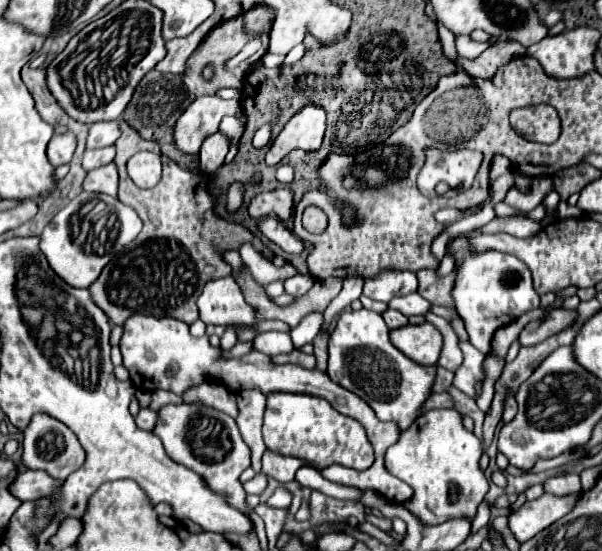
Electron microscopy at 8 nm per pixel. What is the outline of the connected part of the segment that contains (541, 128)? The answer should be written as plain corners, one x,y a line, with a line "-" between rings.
539,104
533,108
521,108
511,112
511,126
513,130
533,142
543,142
543,144
551,144
557,140
559,132
561,132
561,124
557,118
555,108

